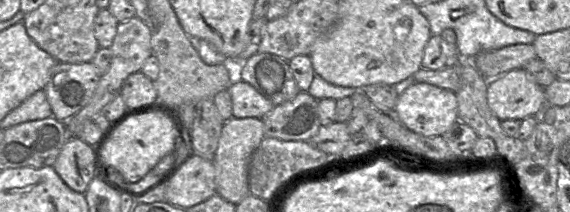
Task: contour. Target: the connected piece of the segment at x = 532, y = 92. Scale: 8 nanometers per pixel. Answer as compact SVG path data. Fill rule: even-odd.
M514 69L487 81L487 102L500 121L522 121L529 116L534 116L547 103L545 88L538 85L524 69Z

